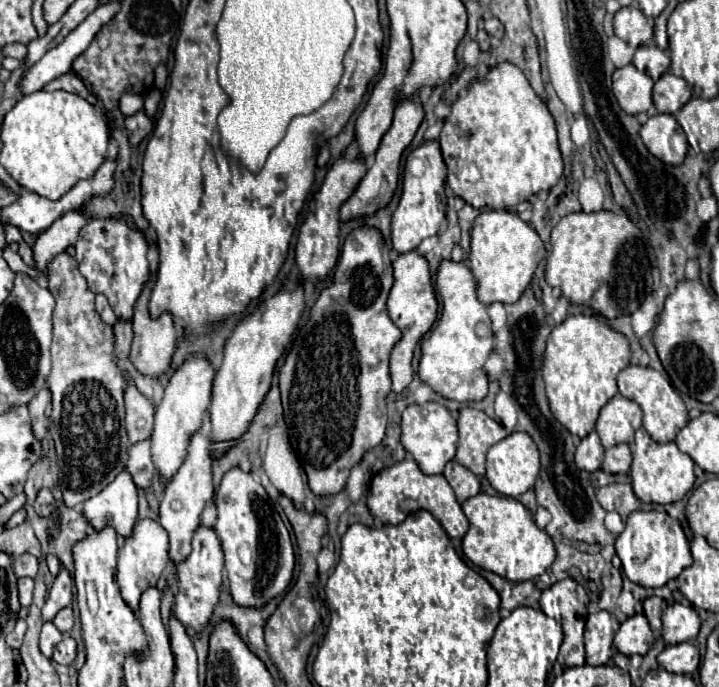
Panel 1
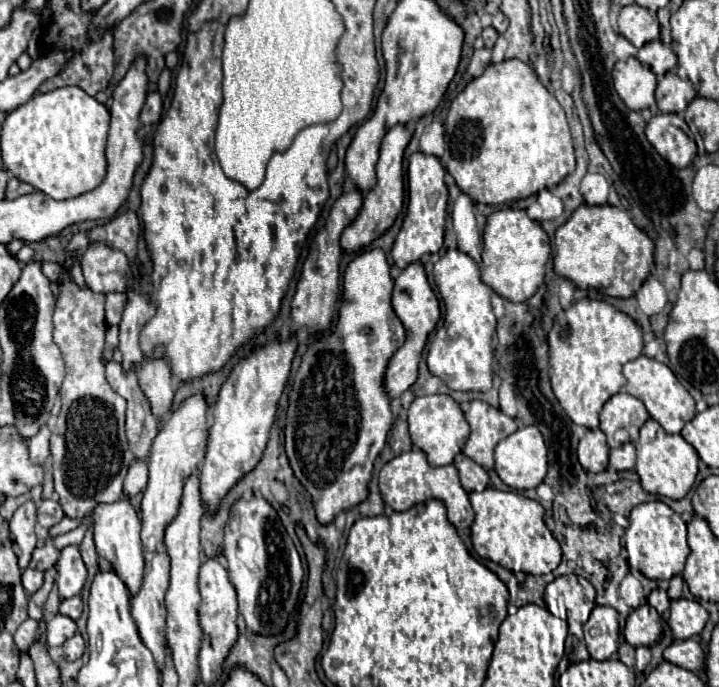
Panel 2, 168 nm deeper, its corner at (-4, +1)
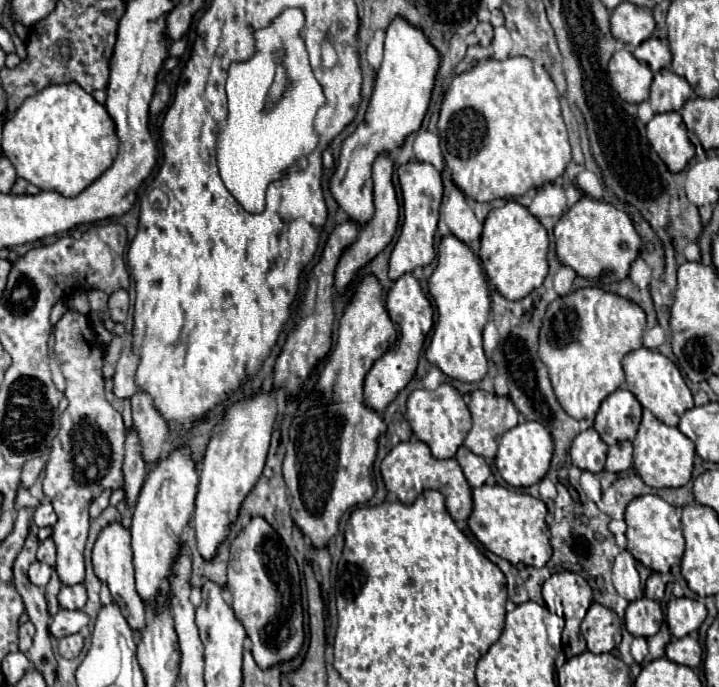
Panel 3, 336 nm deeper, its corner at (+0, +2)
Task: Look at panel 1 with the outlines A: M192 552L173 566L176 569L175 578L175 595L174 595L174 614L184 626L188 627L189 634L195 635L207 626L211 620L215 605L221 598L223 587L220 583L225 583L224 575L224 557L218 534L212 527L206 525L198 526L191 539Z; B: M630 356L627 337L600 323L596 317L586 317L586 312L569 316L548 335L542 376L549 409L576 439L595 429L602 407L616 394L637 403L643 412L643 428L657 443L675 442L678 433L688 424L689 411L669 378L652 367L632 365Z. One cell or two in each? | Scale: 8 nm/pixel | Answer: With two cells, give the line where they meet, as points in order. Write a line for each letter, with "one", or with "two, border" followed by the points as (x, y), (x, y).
A: one
B: two, border (630, 364), (617, 375), (616, 385), (619, 393)

